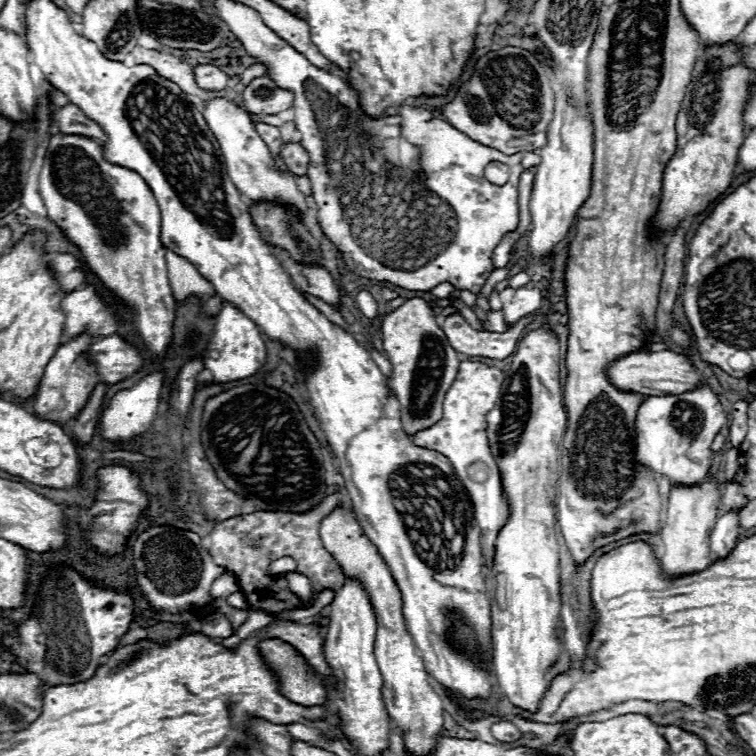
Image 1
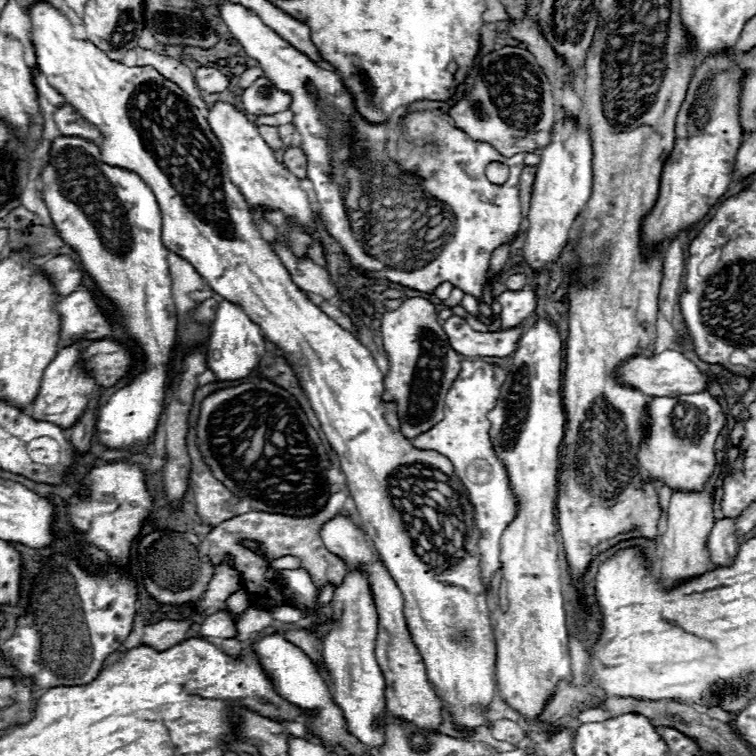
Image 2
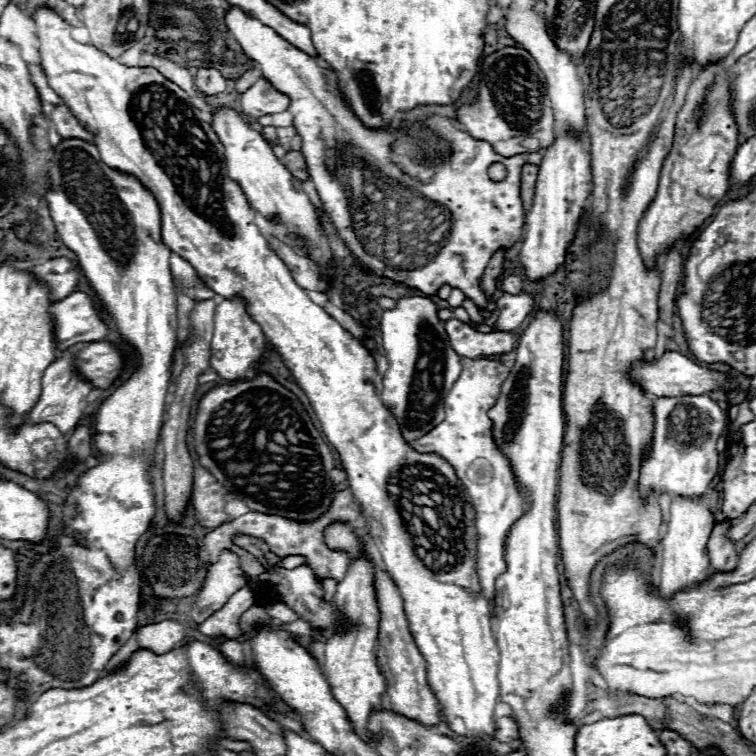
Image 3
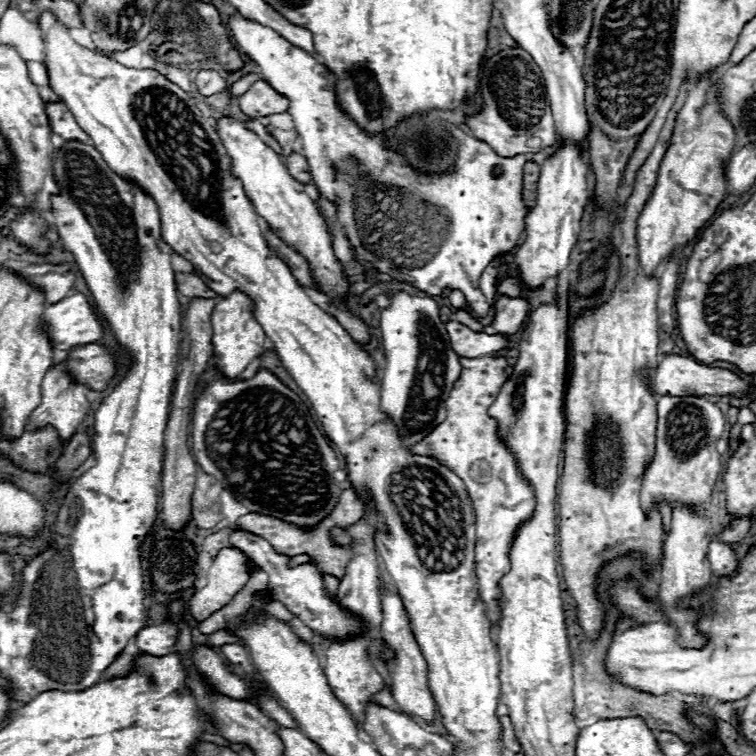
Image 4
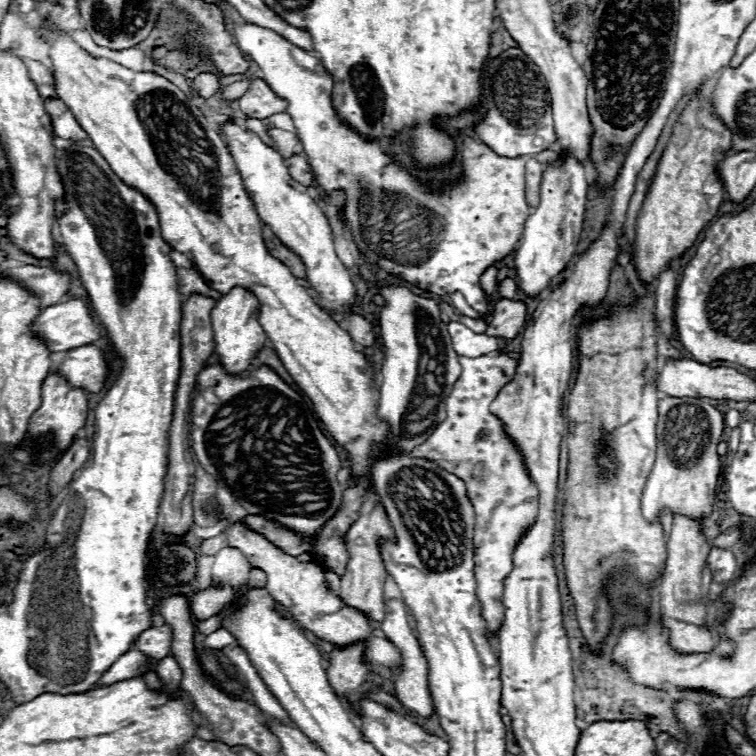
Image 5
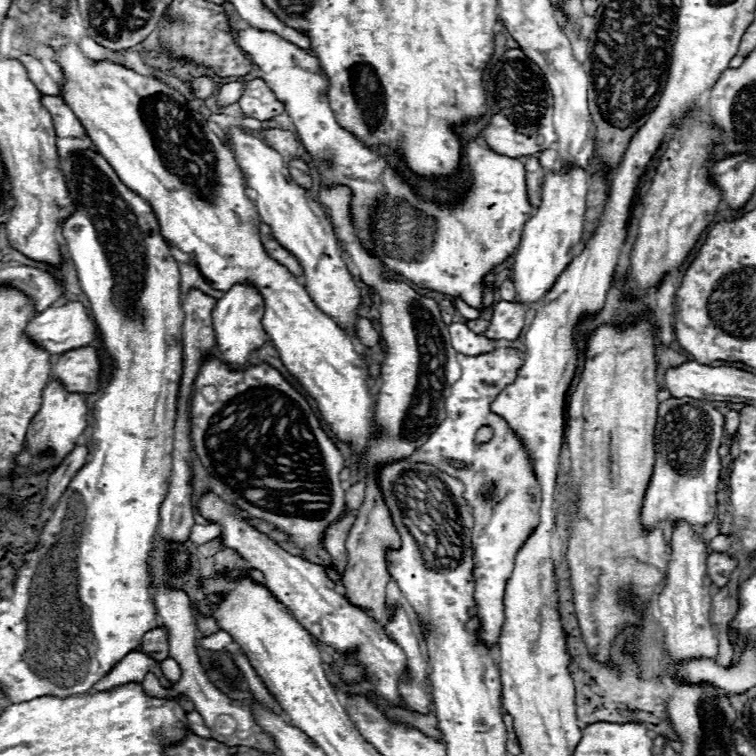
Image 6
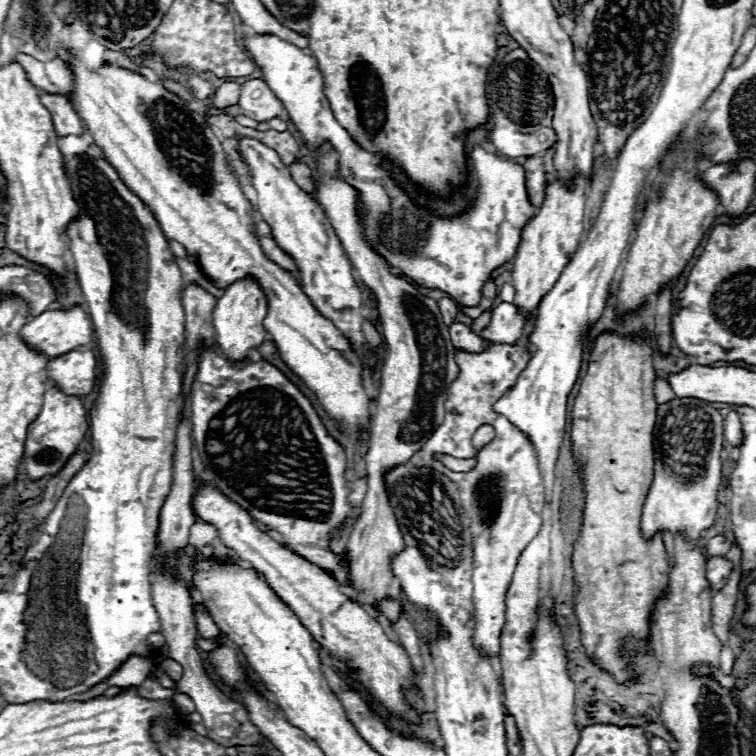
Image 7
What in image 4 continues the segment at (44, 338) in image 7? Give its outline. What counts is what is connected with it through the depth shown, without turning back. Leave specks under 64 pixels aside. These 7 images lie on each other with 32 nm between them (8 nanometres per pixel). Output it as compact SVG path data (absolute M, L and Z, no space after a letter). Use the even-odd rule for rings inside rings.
M80 292L50 304L44 314L54 350L70 350L78 344L90 344L104 336L92 304Z

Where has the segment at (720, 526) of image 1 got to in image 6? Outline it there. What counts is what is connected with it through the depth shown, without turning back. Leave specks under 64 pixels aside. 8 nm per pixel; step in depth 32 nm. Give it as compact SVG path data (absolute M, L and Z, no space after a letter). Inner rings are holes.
M710 552L708 574L716 586L726 586L734 568L736 568L736 560L728 552Z

